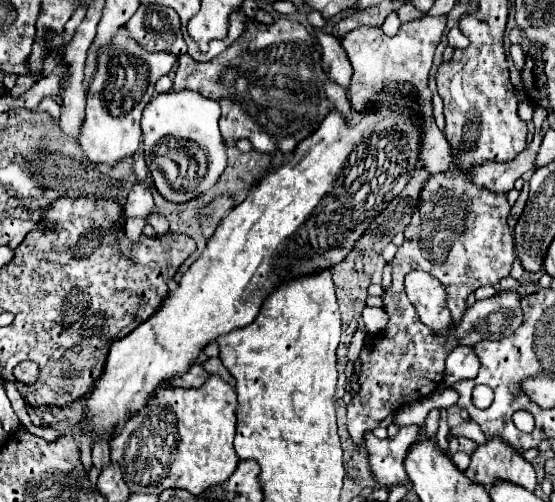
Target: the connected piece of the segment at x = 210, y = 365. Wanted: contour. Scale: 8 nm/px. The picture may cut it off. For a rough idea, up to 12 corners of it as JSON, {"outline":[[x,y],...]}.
{"outline":[[208,358],[202,366],[206,372],[216,372],[230,386],[234,378],[218,358]]}

